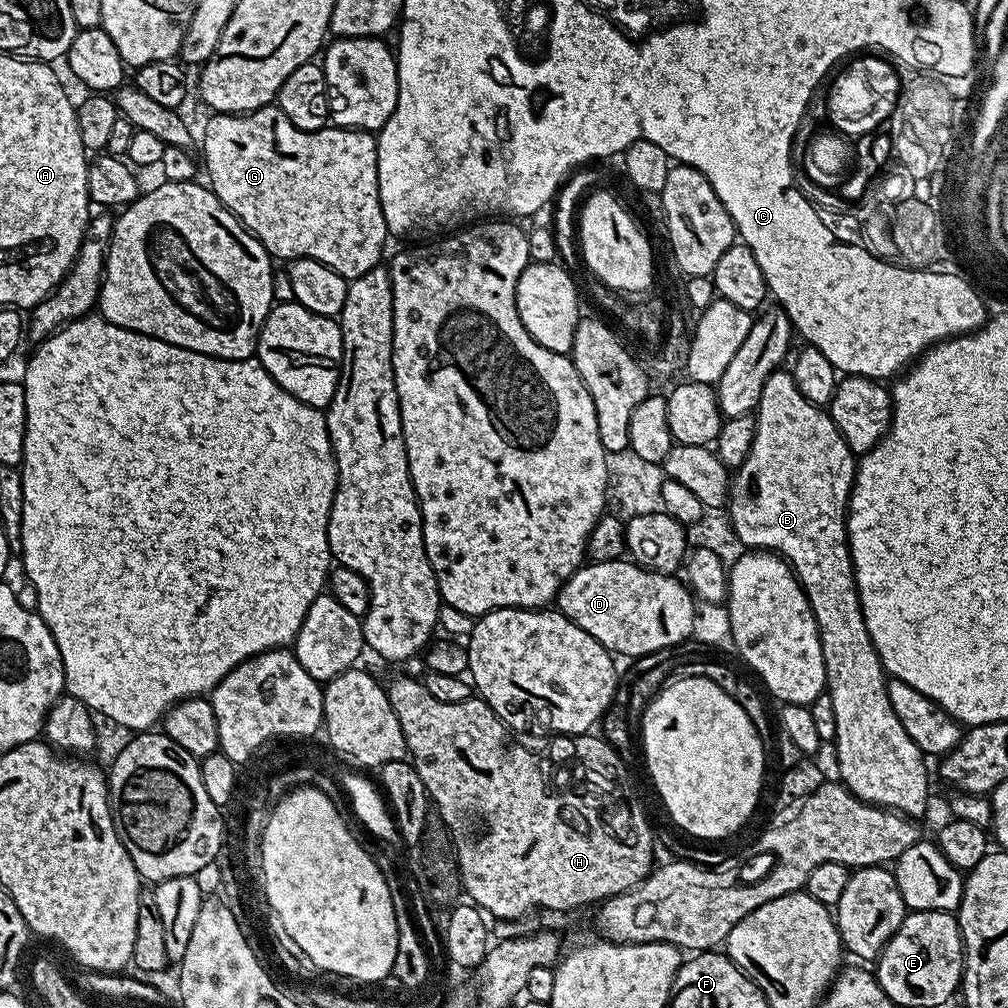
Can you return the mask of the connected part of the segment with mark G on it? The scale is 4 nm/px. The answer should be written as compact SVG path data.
M269 106L266 108L259 108L253 112L245 112L243 114L212 114L209 115L208 125L204 128L204 160L202 156L202 164L208 167L208 180L213 194L225 204L228 209L231 210L239 219L241 224L252 233L253 236L259 240L260 245L266 249L268 255L275 258L277 261L284 260L283 262L291 262L294 260L317 260L322 262L326 266L330 266L339 274L343 276L345 280L351 282L357 280L362 274L366 274L372 268L377 267L381 263L380 255L384 252L384 239L389 239L390 233L386 226L386 218L382 214L382 206L380 205L380 195L378 194L378 166L376 165L376 136L373 133L363 131L358 128L338 128L335 126L325 126L314 130L313 132L307 132L306 130L298 130L290 122L290 118L286 118L286 114L282 114L282 110L278 106Z

